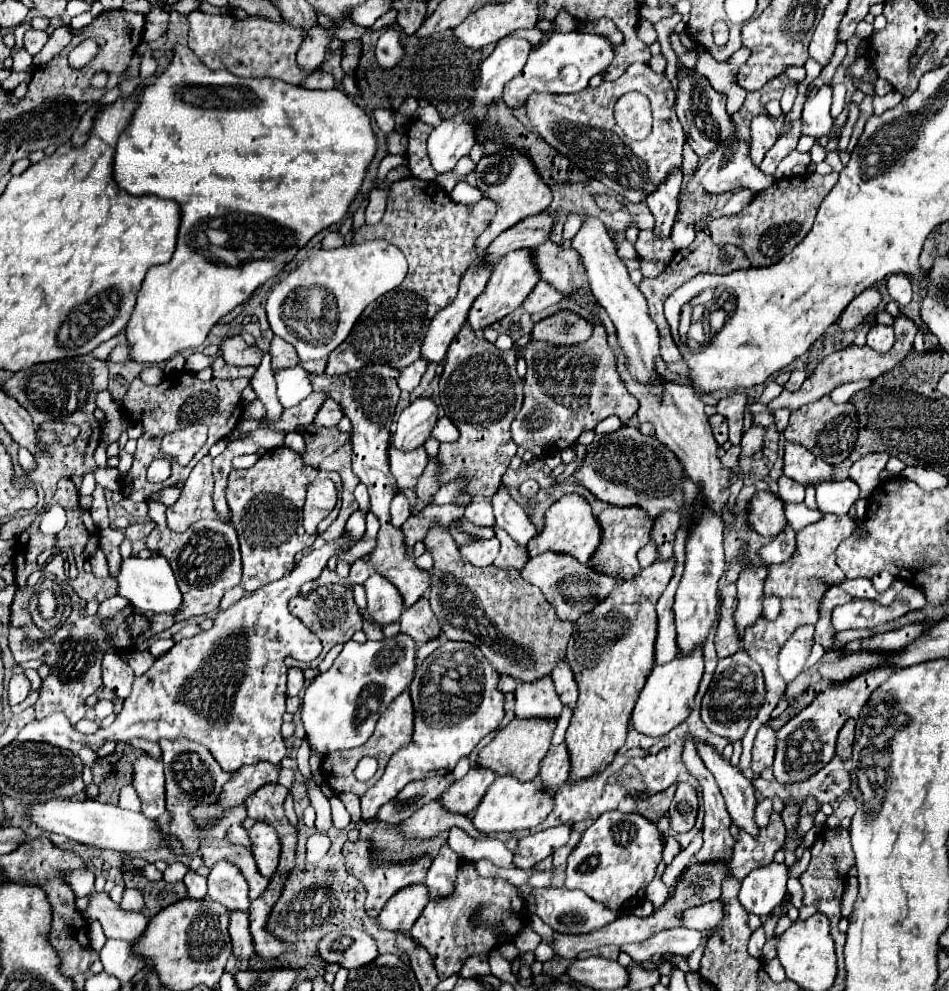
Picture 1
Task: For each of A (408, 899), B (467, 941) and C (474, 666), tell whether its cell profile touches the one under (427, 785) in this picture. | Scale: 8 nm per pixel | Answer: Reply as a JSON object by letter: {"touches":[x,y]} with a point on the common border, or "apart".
{"A":"apart","B":"apart","C":{"touches":[397,794]}}

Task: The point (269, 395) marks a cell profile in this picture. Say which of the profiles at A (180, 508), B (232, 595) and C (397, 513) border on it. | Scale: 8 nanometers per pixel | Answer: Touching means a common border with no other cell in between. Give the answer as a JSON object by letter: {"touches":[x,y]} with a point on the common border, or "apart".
{"A":"apart","B":"apart","C":"apart"}

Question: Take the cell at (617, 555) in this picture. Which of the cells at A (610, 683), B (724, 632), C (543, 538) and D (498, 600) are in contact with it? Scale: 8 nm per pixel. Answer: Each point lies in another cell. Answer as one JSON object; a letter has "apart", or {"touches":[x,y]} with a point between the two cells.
{"A":{"touches":[633,576]},"B":"apart","C":{"touches":[601,538]},"D":"apart"}

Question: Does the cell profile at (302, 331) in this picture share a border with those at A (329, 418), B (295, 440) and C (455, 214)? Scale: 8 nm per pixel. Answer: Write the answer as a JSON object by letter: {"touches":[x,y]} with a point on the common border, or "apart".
{"A":"apart","B":"apart","C":{"touches":[379,296]}}

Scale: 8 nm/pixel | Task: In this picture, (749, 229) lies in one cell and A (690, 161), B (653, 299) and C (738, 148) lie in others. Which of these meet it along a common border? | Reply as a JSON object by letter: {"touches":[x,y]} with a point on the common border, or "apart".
{"A":"apart","B":{"touches":[734,245]},"C":{"touches":[766,188]}}

